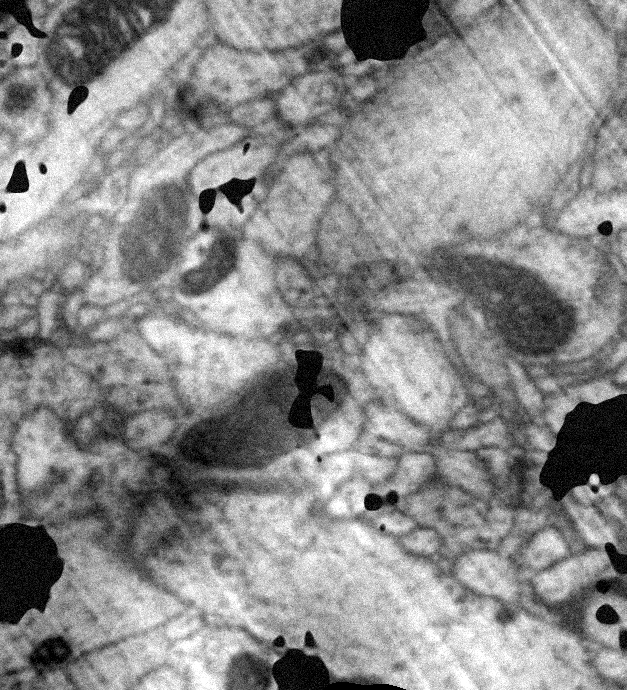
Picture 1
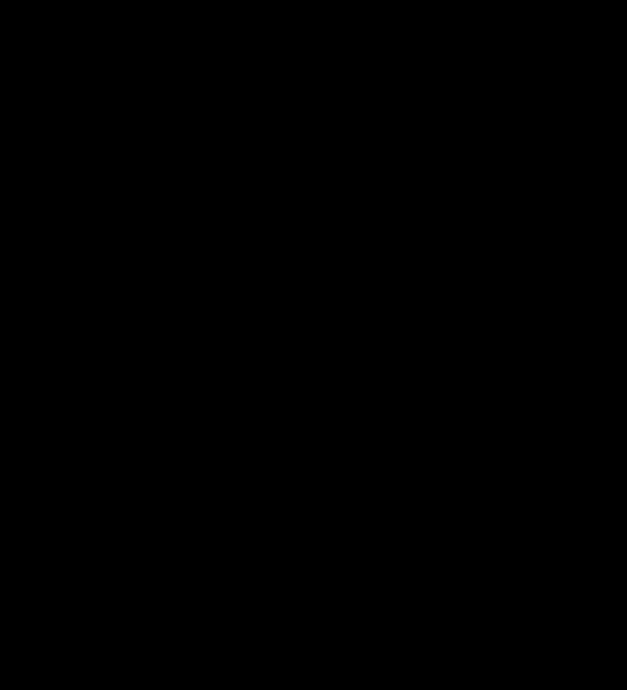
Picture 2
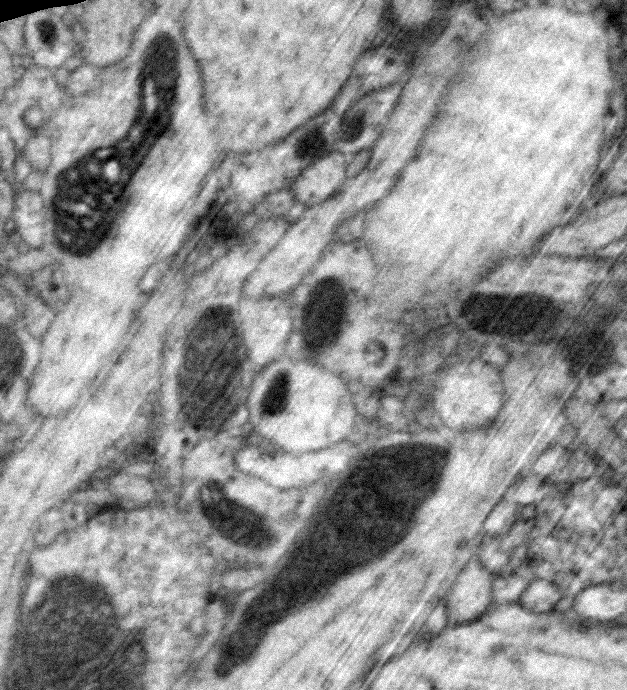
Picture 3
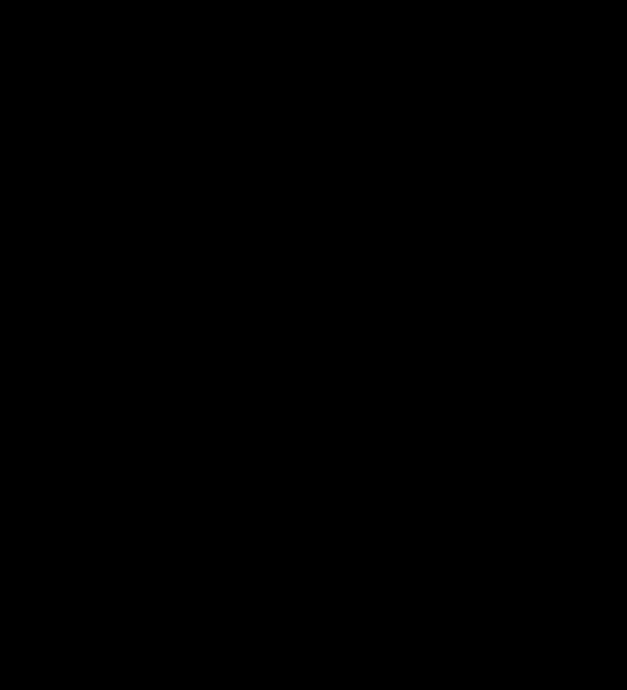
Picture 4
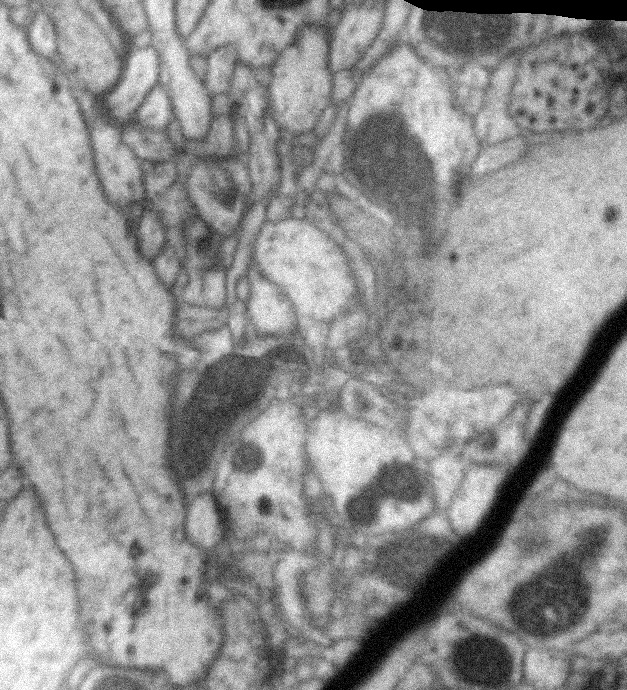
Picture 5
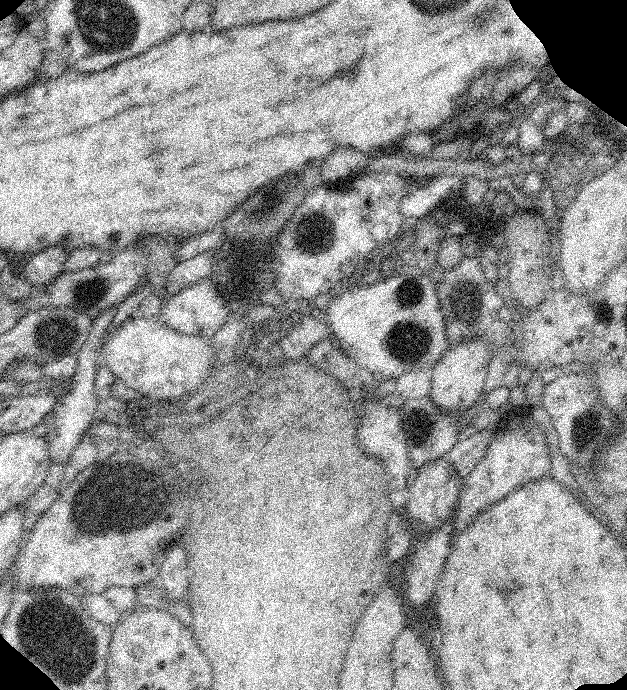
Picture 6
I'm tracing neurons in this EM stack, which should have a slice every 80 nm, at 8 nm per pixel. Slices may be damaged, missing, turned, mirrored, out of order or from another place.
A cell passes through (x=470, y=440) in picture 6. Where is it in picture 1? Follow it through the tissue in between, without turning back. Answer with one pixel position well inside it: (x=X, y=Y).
(x=255, y=112)

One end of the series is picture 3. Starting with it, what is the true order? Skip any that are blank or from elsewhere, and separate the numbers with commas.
3, 1, 5, 6

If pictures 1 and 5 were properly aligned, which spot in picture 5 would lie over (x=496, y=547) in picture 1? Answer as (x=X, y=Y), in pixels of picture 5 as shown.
(x=148, y=172)

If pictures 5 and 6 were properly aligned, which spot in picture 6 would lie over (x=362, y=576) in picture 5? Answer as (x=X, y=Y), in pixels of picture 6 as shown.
(x=454, y=254)

